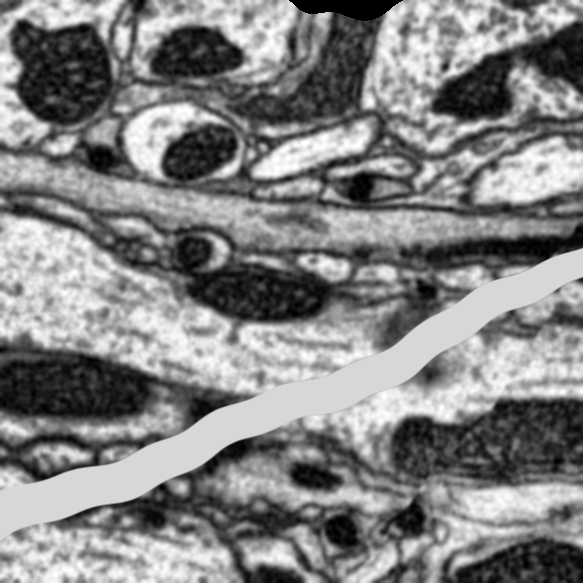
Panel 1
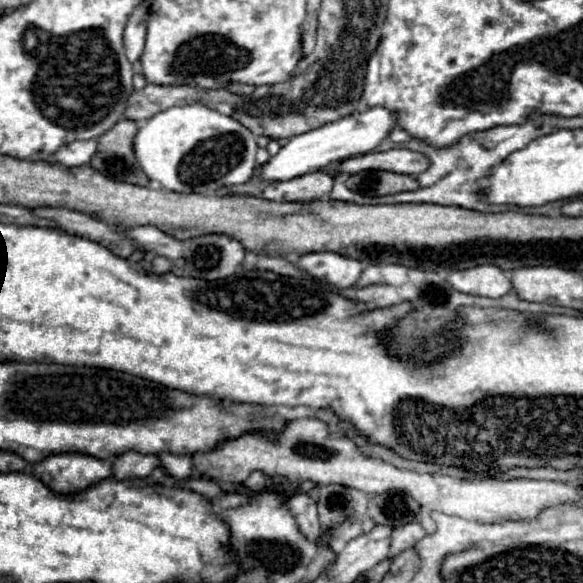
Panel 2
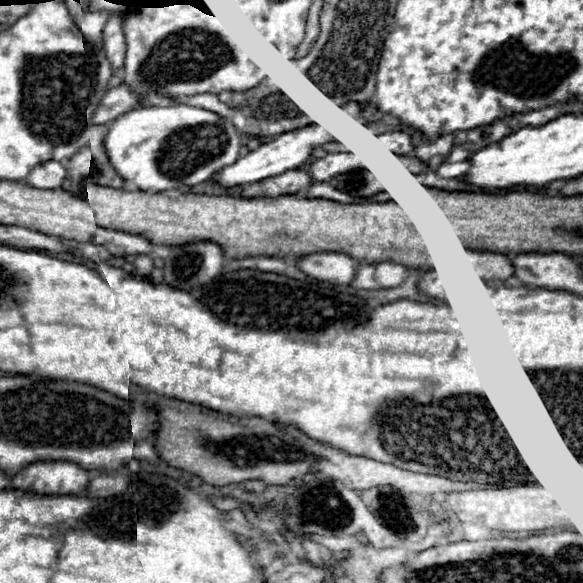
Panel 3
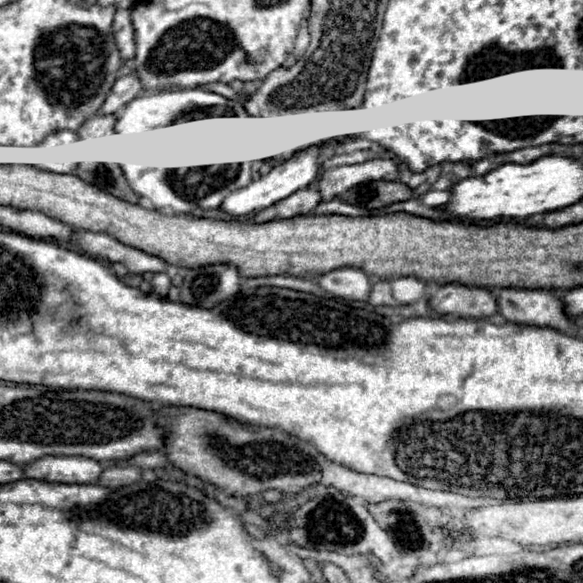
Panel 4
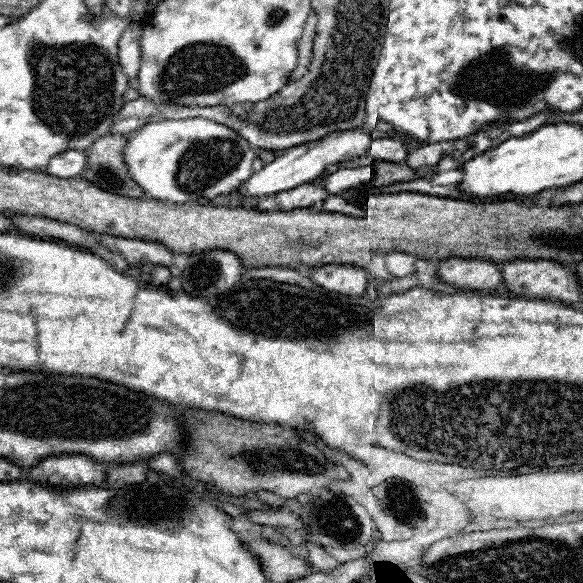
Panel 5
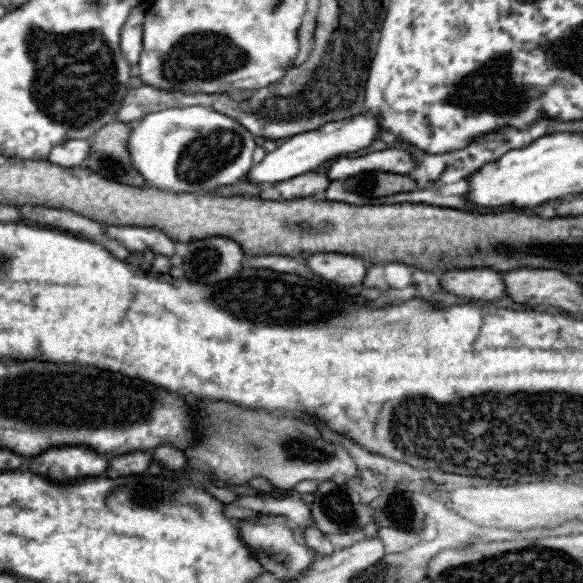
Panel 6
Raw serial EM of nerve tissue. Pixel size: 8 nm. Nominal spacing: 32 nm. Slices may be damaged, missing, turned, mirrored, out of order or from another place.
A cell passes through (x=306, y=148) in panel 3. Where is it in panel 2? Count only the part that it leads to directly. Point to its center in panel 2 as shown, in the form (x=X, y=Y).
(x=360, y=133)

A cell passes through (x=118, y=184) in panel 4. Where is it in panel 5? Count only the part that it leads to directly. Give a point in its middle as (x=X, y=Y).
(x=106, y=166)

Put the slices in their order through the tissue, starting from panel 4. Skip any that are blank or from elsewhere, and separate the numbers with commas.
4, 3, 5, 6, 1, 2

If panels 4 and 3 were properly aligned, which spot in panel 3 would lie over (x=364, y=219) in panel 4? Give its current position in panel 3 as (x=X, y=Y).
(x=352, y=206)

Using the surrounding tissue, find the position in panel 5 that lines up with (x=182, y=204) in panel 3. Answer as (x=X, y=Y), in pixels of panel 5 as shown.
(x=198, y=215)

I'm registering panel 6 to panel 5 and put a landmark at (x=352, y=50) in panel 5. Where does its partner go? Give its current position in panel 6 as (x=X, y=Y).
(x=352, y=39)

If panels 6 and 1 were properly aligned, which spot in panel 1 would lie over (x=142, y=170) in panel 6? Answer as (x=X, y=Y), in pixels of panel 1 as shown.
(x=129, y=162)

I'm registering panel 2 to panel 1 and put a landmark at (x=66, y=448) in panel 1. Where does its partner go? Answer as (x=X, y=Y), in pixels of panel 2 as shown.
(x=80, y=459)

